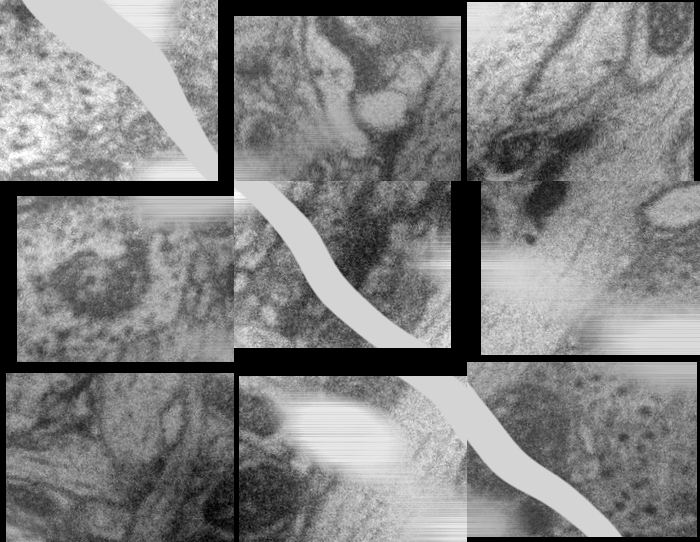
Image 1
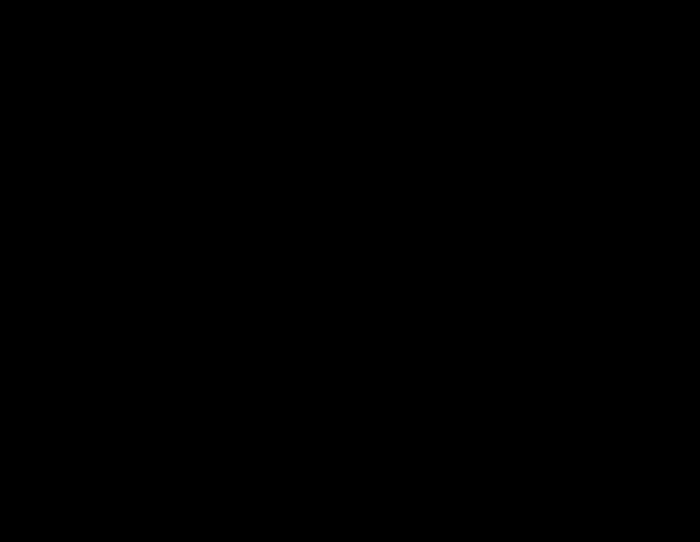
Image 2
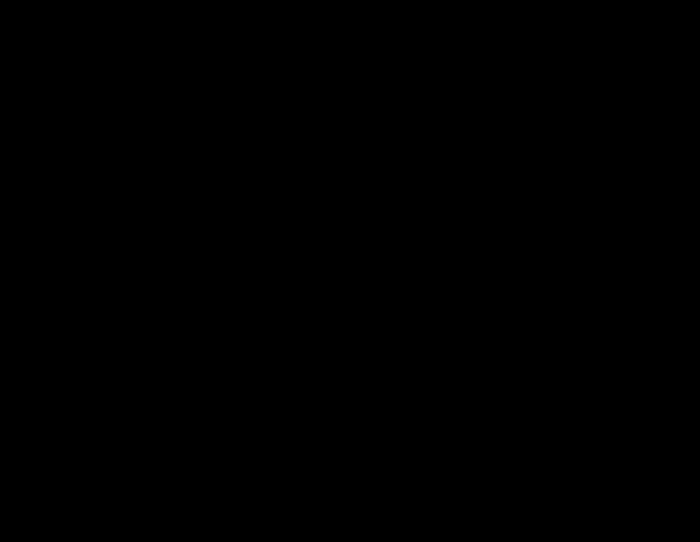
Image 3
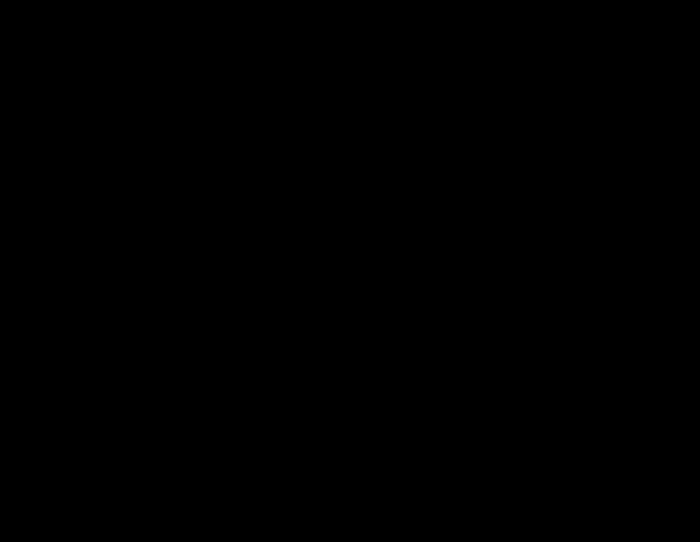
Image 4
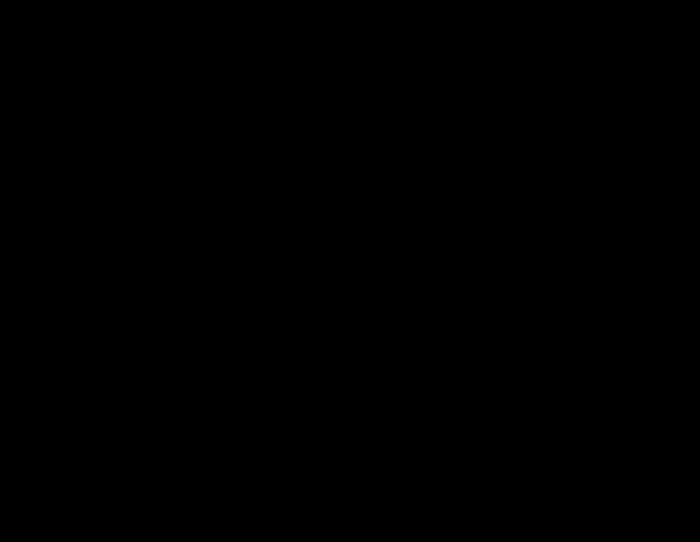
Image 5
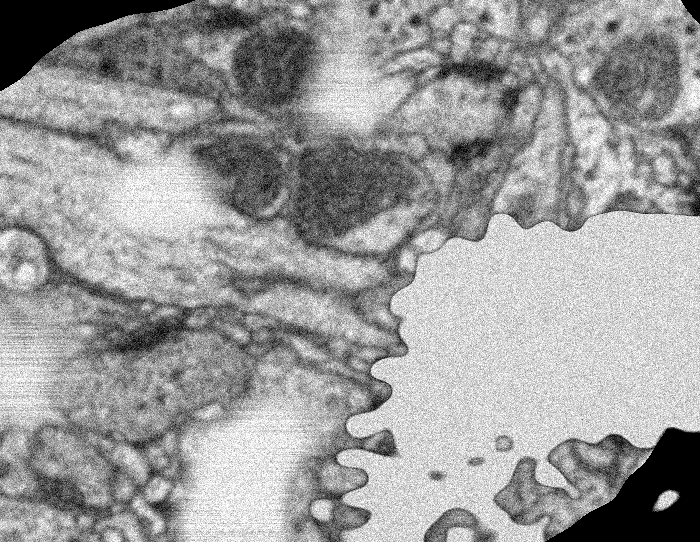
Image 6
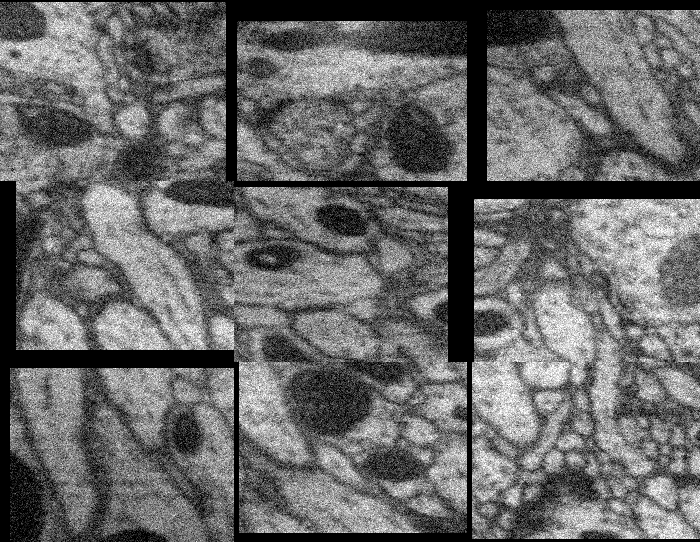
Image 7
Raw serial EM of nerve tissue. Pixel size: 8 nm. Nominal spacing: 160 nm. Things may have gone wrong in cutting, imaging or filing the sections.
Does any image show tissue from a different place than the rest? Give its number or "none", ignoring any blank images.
7

